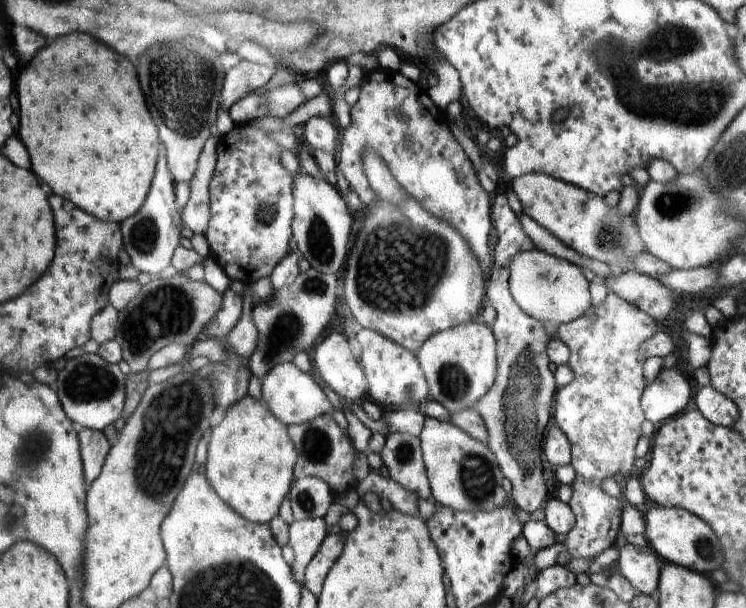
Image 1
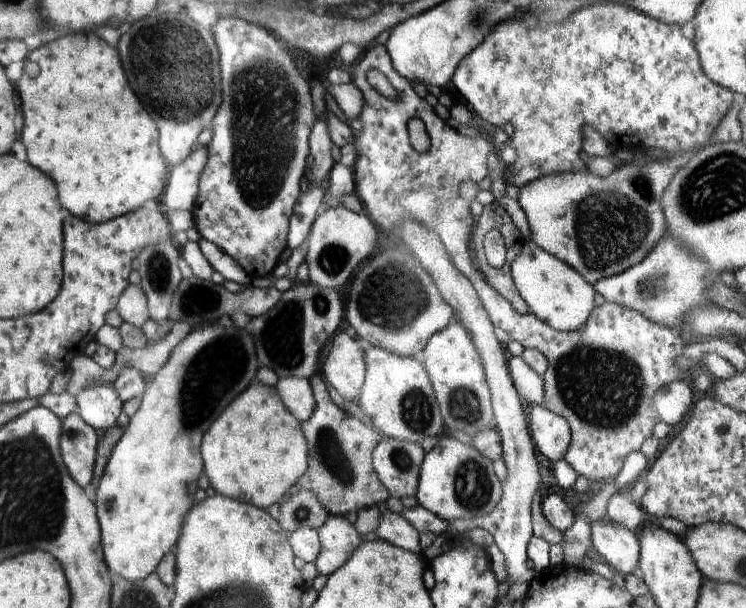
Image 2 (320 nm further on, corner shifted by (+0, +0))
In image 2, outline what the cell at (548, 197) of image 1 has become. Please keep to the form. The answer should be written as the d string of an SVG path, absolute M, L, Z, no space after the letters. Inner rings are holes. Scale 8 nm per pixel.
M689 150L688 153L678 153L677 156L664 160L649 159L644 166L622 163L608 177L582 171L546 175L529 182L520 188L518 201L529 222L530 240L542 247L542 250L549 251L551 255L569 264L590 283L596 284L601 278L624 273L641 263L664 238L668 228L661 203L665 190L676 176L677 170L686 166L695 153L695 150Z

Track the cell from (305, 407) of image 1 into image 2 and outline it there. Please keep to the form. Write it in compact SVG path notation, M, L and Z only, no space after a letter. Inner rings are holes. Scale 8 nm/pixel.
M279 377L277 391L285 406L302 422L308 420L315 409L315 396L309 379Z

